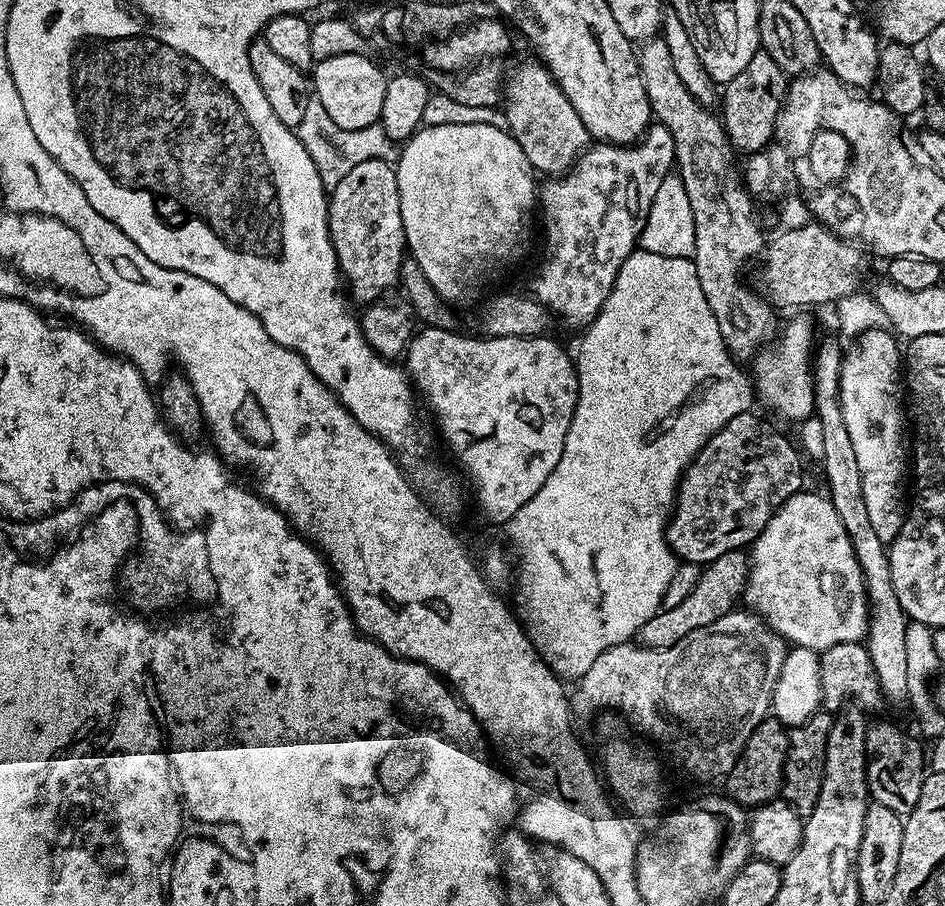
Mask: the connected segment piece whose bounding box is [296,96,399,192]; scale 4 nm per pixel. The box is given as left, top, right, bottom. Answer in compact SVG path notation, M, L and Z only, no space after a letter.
M315 96L306 104L305 116L299 122L296 133L315 164L325 191L328 192L336 189L338 183L361 162L382 160L392 164L399 157L397 143L386 135L379 123L371 124L362 130L342 130L322 106L321 100Z

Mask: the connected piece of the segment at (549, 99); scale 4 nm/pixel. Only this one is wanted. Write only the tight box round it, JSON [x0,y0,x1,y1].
[502,59,590,178]

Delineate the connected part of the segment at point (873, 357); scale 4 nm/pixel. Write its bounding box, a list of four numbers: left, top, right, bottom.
[840,328,910,542]

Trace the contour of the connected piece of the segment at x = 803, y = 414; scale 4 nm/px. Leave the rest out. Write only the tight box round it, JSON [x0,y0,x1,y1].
[751,314,818,422]

